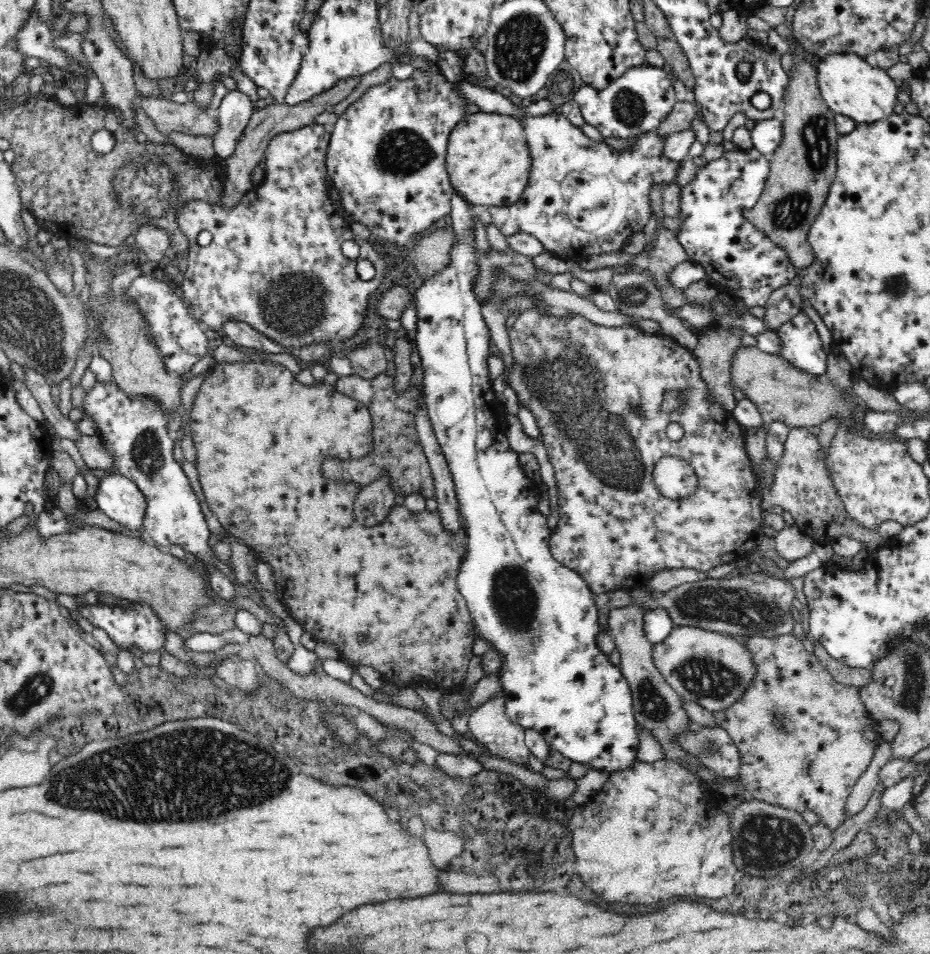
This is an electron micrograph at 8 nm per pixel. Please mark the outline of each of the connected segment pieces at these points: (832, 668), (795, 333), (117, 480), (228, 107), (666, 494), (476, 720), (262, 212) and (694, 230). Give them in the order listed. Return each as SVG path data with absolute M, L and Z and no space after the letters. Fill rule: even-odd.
M818 642L813 643L813 655L827 669L830 677L838 683L860 688L870 680L871 669L842 664L833 659Z
M798 313L774 332L776 332L775 335L778 336L781 344L777 355L782 360L792 365L796 370L813 376L813 378L827 374L828 351L822 347L816 326L806 313Z
M106 471L98 479L95 495L97 509L126 529L140 529L144 516L144 497L141 490L125 476Z
M236 89L229 90L223 97L216 115L220 121L220 132L212 138L217 156L226 160L236 150L236 139L242 135L250 122L255 104L250 96Z
M664 457L654 467L653 483L657 493L668 500L679 500L695 493L698 480L689 462Z
M502 690L486 699L480 706L472 709L468 715L468 727L470 732L475 735L480 746L484 745L486 750L498 758L508 759L514 764L522 765L528 762L531 751L525 744L525 728L520 724L514 724L506 714L506 698Z
M316 123L293 130L292 132L284 132L277 134L272 138L268 148L266 148L265 158L263 163L267 166L267 177L261 186L254 187L253 190L245 194L245 198L240 201L238 206L234 208L228 208L226 210L220 204L208 204L200 200L189 200L186 204L178 205L176 208L176 222L184 232L185 236L189 240L189 247L187 249L187 269L184 272L184 280L181 285L182 300L187 308L187 313L196 321L202 325L208 331L224 331L227 323L246 323L255 328L257 332L268 336L271 340L274 340L277 344L284 346L285 348L292 347L307 347L315 342L331 342L341 345L346 338L352 338L354 332L364 316L364 310L366 310L366 301L368 296L372 296L379 290L383 289L388 284L388 280L391 276L388 275L387 264L381 256L378 248L373 240L362 240L358 236L354 236L350 226L346 224L346 221L338 213L340 210L330 198L330 193L327 185L327 181L324 179L326 172L326 152L328 150L328 144L331 134L328 133L324 127ZM202 230L210 230L214 235L214 240L210 246L202 247L197 244L198 234ZM346 241L352 241L360 245L360 256L356 260L350 260L342 254L342 244ZM358 260L370 261L376 268L376 277L371 282L362 282L356 273L356 266Z
M755 148L724 151L720 158L696 168L692 180L681 186L679 193L679 224L675 234L686 252L687 261L700 264L705 271L705 281L712 288L718 288L731 302L741 303L746 309L764 308L774 290L795 283L797 277L797 268L788 261L784 248L776 247L743 216L744 210L750 210L758 202L769 172L769 160Z

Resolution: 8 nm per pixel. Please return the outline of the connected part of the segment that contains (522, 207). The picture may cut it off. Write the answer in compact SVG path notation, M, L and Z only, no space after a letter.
M560 112L548 116L521 117L519 123L531 160L528 180L523 193L513 205L488 207L491 222L506 238L520 233L534 235L548 252L560 259L579 261L602 252L622 251L648 222L650 181L655 180L661 188L674 182L674 172L679 162L663 157L664 140L660 140L655 131L634 137L631 142L635 142L636 150L628 153L594 141Z

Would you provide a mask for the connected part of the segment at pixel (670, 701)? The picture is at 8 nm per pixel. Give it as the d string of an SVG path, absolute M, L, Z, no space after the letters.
M630 604L622 608L610 609L606 620L608 625L606 632L614 640L615 649L620 655L618 667L631 692L634 719L637 725L648 730L659 740L660 745L667 751L668 759L678 762L677 758L683 758L690 764L697 764L694 757L680 751L680 745L673 740L678 732L688 730L692 723L682 709L681 696L664 680L654 664L651 653L653 644L646 638L643 629L644 613L643 608Z

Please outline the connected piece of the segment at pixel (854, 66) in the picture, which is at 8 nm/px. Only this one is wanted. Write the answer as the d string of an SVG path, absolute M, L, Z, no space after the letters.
M830 52L828 56L818 59L815 69L820 96L836 115L849 116L857 123L875 123L888 118L893 113L892 108L897 102L896 91L898 85L888 77L885 69L876 67L869 58L862 58L853 53L845 55L838 52Z

